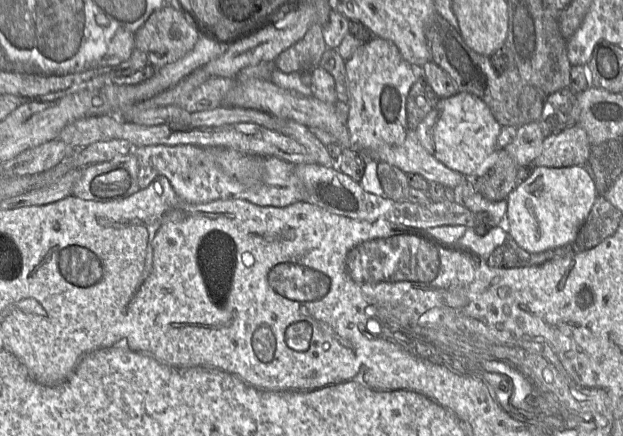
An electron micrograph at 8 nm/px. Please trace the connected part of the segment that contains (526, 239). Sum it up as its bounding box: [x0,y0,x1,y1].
[499,165,598,253]

